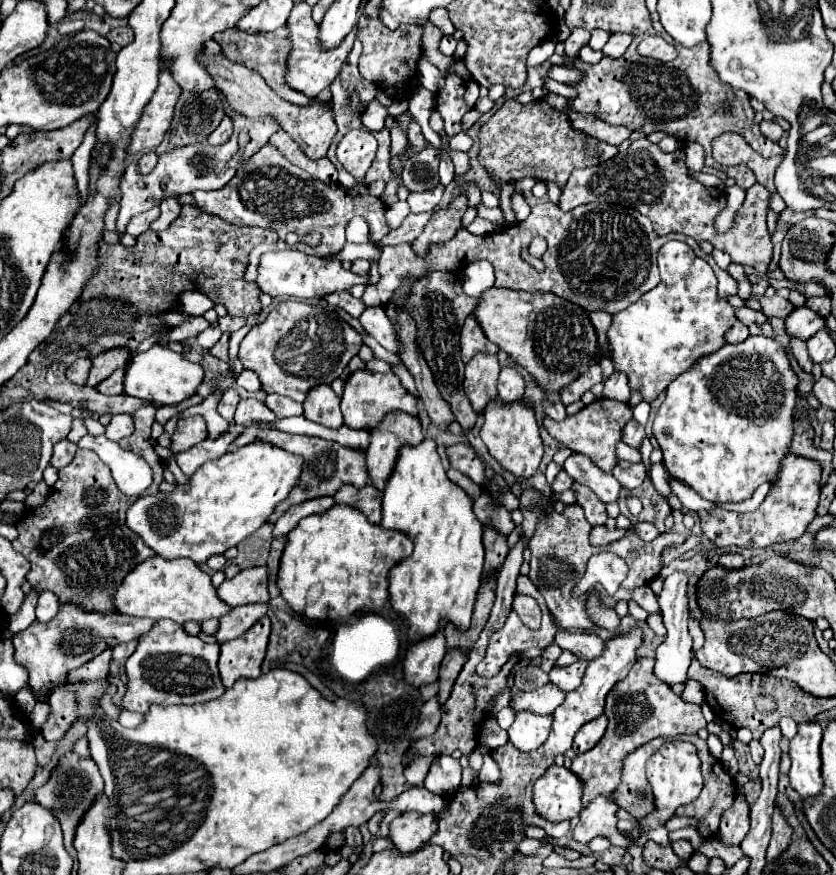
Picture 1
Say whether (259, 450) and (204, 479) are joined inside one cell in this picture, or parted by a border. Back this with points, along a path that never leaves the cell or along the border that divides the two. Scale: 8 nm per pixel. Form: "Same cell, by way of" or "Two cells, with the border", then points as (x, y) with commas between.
Same cell, by way of (231, 471)

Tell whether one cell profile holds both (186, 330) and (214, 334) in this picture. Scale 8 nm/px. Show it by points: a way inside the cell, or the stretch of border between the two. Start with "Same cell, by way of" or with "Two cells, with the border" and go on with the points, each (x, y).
Two cells, with the border (196, 338), (198, 336), (198, 333), (202, 333), (202, 331), (208, 329), (208, 327), (211, 327)

